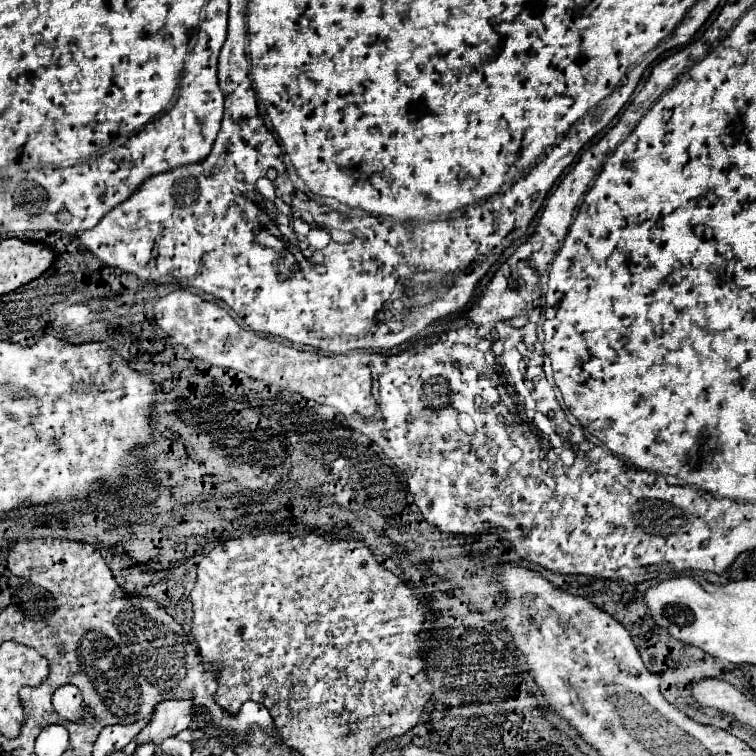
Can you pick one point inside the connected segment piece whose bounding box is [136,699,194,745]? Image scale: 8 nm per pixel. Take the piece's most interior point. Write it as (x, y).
(170, 717)

